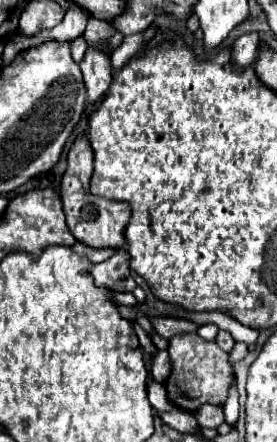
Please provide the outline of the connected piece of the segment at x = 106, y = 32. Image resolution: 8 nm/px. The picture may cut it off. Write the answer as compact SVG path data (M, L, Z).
M90 17L86 31L84 31L84 37L86 37L88 45L102 45L104 41L108 41L110 49L116 49L124 39L124 35L118 33L108 21L102 21L96 17Z

